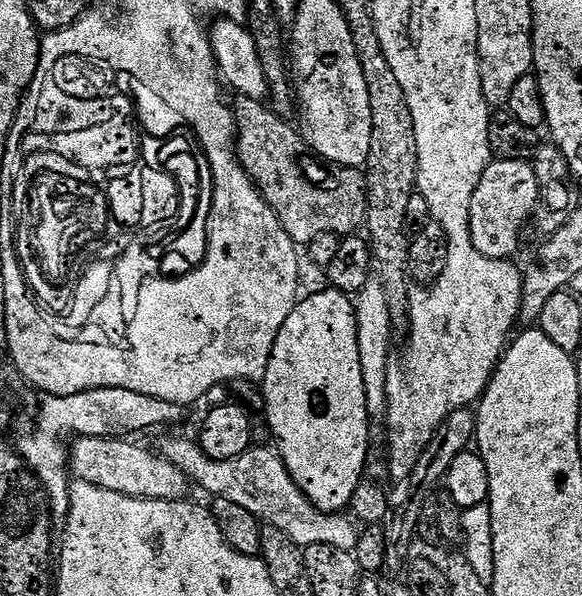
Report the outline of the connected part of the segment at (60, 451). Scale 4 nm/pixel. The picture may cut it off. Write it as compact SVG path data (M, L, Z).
M91 386L87 392L79 392L75 400L62 400L55 396L42 401L47 407L47 421L43 428L43 437L31 440L22 439L18 452L27 452L24 457L27 467L39 470L39 478L51 488L53 498L53 524L56 529L67 527L67 515L71 509L72 473L69 471L69 448L59 435L66 428L83 428L88 436L123 438L127 432L143 432L146 428L155 428L158 424L169 424L183 416L184 405L171 398L160 398L146 390L138 388L112 388L110 386Z

